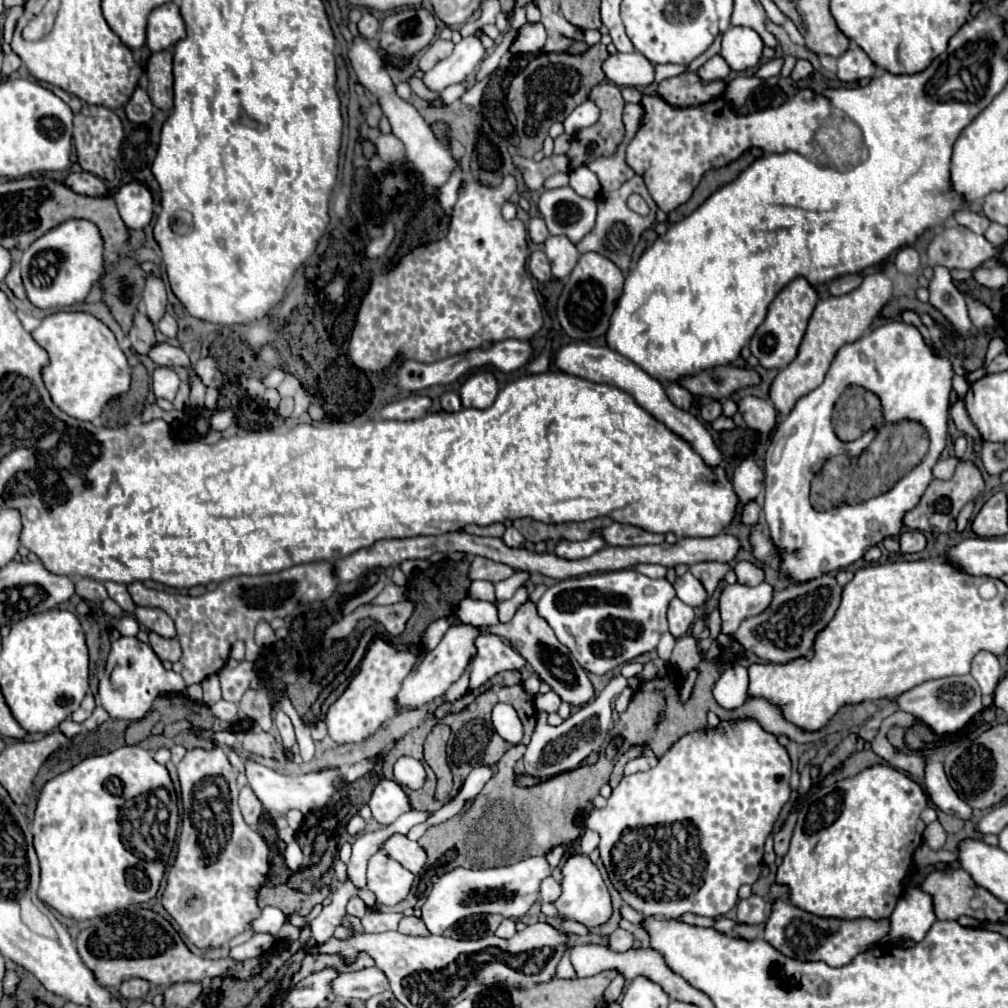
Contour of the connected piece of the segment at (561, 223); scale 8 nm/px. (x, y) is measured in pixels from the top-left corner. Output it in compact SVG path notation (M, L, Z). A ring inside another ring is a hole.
M571 187L545 191L539 199L539 211L551 235L567 235L579 243L595 225L595 201L579 197Z

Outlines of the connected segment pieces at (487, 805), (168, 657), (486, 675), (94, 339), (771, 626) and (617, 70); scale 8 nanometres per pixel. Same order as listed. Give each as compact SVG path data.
M511 749L501 757L501 761L495 765L493 777L487 781L483 791L473 799L467 801L463 811L459 811L455 817L447 819L441 825L433 825L425 831L425 835L419 839L419 845L427 851L427 867L435 865L435 861L447 853L449 849L459 851L459 865L467 869L483 869L483 867L501 867L501 865L513 865L517 861L523 861L527 857L545 855L555 845L569 845L573 839L579 837L581 827L577 823L577 817L587 809L587 805L593 801L593 797L599 793L601 785L609 781L613 767L607 757L599 757L599 761L592 765L583 765L567 773L559 773L551 777L549 781L543 781L539 785L533 785L529 789L521 789L515 785L515 773L511 767Z
M149 633L149 647L155 651L155 655L161 659L161 661L179 661L181 657L181 647L177 643L177 639L163 639L161 635L157 633Z
M481 635L477 637L475 645L479 653L470 669L469 687L471 689L481 687L499 671L521 669L527 665L527 661L511 645L505 645L497 635Z
M53 313L33 331L37 343L49 353L49 365L43 369L43 381L53 403L67 415L93 421L103 407L129 391L131 367L111 329L89 313Z
M821 575L811 581L791 583L789 587L773 593L773 601L763 613L745 619L731 635L719 633L717 641L721 645L737 641L745 651L753 651L759 659L771 663L785 663L799 655L809 657L817 631L827 627L827 623L831 621L833 613L839 607L839 599L841 599L841 585L835 581L833 575Z
M617 53L609 55L603 63L607 79L619 87L637 87L643 89L653 83L653 63L641 53Z

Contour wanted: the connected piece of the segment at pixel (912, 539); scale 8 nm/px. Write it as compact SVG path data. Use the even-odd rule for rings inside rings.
M905 531L899 537L901 553L919 553L927 547L927 539L921 531Z

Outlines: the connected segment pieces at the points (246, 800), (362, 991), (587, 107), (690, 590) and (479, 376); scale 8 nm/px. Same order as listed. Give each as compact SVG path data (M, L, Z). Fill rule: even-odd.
M245 785L241 789L241 795L239 795L239 807L241 807L241 815L243 819L247 821L247 825L251 829L257 829L257 823L259 823L259 817L263 813L263 807L261 807L261 801L255 797L255 793L251 791L249 785Z
M375 965L369 969L343 973L333 981L335 995L355 997L355 999L369 999L385 989L389 989L389 979Z
M585 101L563 121L563 127L565 127L567 135L575 135L579 129L593 125L597 119L599 119L597 105L593 101Z
M689 571L683 573L681 577L677 577L675 591L677 591L677 597L691 607L701 607L707 601L707 593L705 593L701 581L695 579Z
M477 371L467 377L461 387L461 403L463 407L485 409L495 401L499 391L499 383L491 371Z

